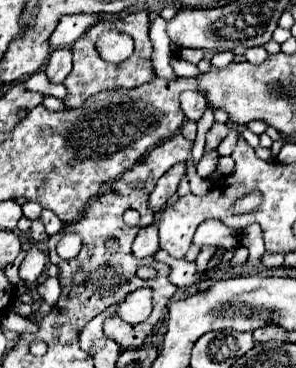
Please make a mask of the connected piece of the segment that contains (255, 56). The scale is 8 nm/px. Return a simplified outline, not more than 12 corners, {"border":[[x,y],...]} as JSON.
{"border":[[264,47],[246,51],[246,61],[260,65],[268,53]]}

